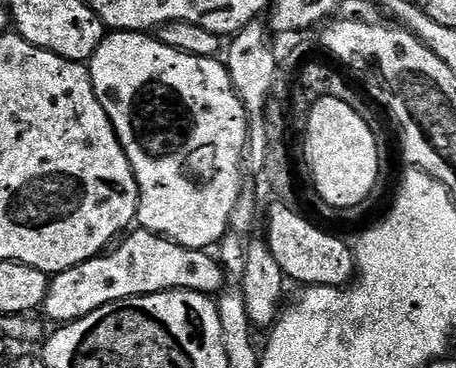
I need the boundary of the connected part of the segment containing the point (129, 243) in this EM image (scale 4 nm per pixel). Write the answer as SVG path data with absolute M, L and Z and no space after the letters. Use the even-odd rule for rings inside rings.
M132 230L114 249L54 276L41 308L42 314L47 314L52 324L62 325L101 309L101 305L162 291L200 291L203 295L214 296L224 290L225 272L218 258L207 254L211 253L182 247L151 231Z

